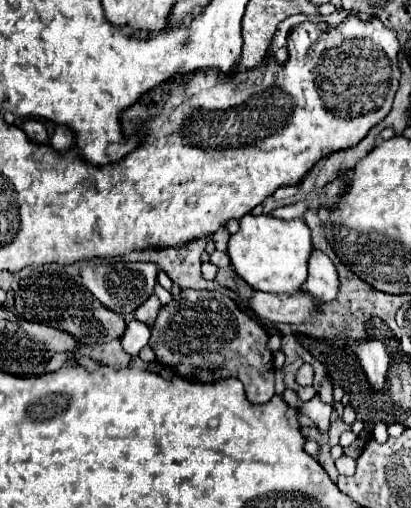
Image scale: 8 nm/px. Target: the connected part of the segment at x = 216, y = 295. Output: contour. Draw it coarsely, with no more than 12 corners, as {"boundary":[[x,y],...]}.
{"boundary":[[222,291],[160,309],[150,347],[194,381],[274,397],[270,335]]}

